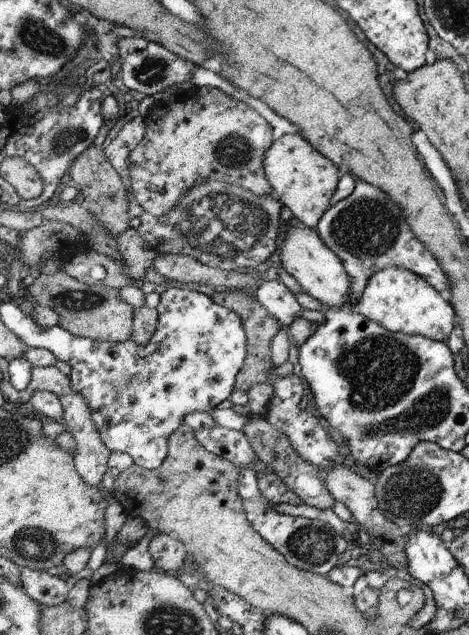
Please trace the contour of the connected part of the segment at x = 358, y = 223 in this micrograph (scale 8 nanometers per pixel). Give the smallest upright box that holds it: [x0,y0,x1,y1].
[317,181,449,304]

